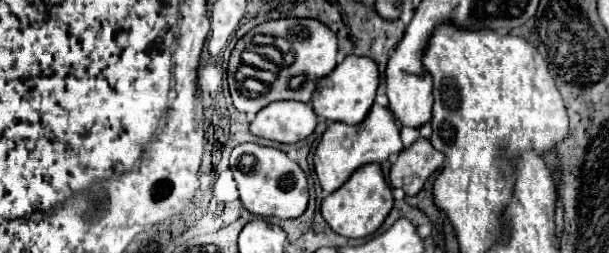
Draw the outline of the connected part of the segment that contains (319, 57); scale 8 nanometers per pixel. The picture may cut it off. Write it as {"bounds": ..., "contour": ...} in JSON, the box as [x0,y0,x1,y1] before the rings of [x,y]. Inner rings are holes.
{"bounds":[228,19,338,115],"contour":[[[276,19],[276,21],[266,21],[266,23],[258,25],[254,29],[254,33],[288,39],[292,49],[294,49],[294,63],[278,73],[278,79],[272,85],[268,85],[266,93],[260,93],[258,97],[250,97],[250,93],[246,89],[242,89],[238,85],[238,81],[234,79],[234,71],[238,69],[242,59],[230,59],[230,63],[228,63],[230,95],[234,101],[234,107],[240,113],[256,115],[260,109],[264,109],[272,101],[304,101],[304,103],[308,103],[312,97],[312,91],[316,89],[318,79],[326,77],[336,67],[336,51],[338,51],[336,35],[326,25],[322,25],[320,21],[314,21],[314,19]]]}

